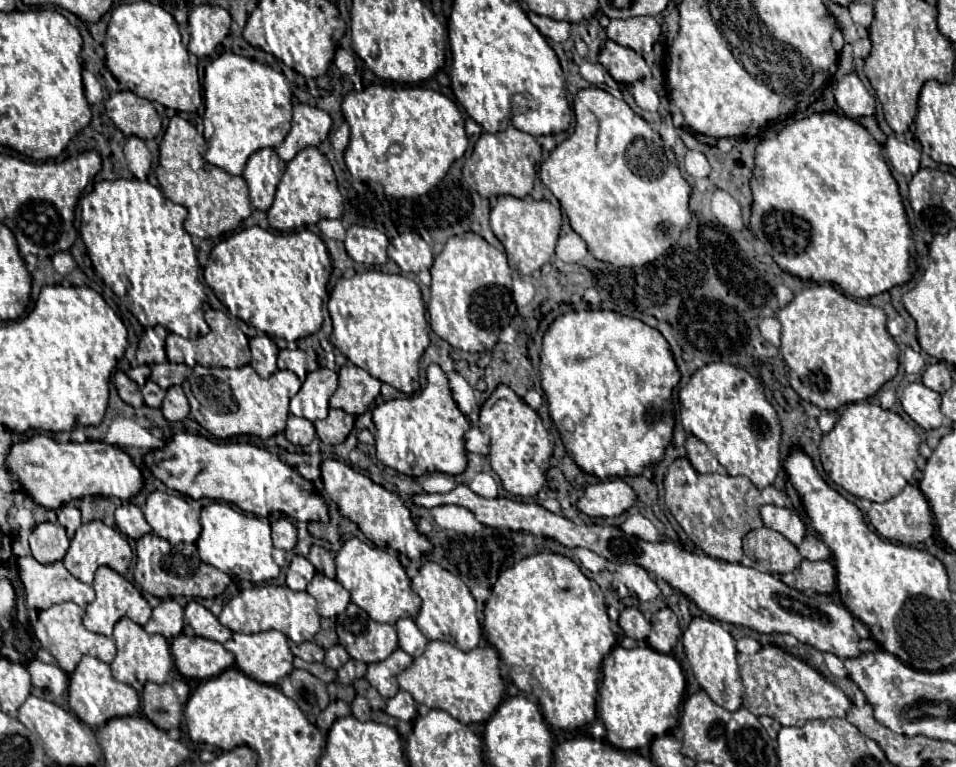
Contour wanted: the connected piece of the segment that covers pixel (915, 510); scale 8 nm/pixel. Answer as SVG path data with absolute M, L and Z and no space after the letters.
M909 484L895 498L891 498L883 504L873 504L871 510L867 512L867 518L873 524L873 528L879 532L879 536L883 536L891 542L901 542L905 546L915 546L919 542L925 542L935 532L933 514L931 514L927 498L923 496L923 492L917 486L909 486Z

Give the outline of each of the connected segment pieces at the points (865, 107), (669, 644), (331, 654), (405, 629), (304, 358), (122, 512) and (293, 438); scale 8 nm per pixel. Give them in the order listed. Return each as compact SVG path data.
M847 74L838 81L834 88L834 97L847 118L871 116L875 112L875 98L863 86L857 74Z
M661 608L657 614L651 616L651 634L647 638L651 648L669 654L675 648L679 636L681 630L677 624L677 616L669 608Z
M333 646L333 648L329 648L327 652L325 652L325 660L323 660L323 664L325 666L329 666L329 668L341 668L345 662L349 660L349 654L347 654L347 650L343 648L343 646Z
M401 618L395 624L395 630L397 630L397 636L399 636L399 648L401 650L411 654L413 658L423 654L429 640L421 634L421 630L417 628L417 624L411 618Z
M296 348L294 350L280 350L277 358L277 367L279 370L291 370L295 372L303 382L307 373L316 370L319 364L317 360L310 358L306 352Z
M125 502L123 506L119 506L115 510L115 524L117 524L117 530L123 536L133 538L133 540L137 540L137 538L141 538L141 536L151 532L151 526L145 520L141 508L131 504L131 502Z
M289 416L287 420L287 428L285 428L285 436L291 444L295 446L307 446L313 438L315 438L315 426L311 420L307 418L297 418L297 416Z

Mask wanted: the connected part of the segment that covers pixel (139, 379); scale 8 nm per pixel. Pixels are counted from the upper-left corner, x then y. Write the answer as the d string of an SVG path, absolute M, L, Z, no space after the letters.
M147 365L131 368L127 375L131 380L136 382L139 387L142 387L149 379L151 370Z

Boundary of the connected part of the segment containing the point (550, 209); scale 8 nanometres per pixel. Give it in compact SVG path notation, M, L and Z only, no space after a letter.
M499 196L491 208L491 230L505 248L509 262L517 268L521 276L531 276L555 254L555 244L561 228L561 210L547 200L531 198L513 198Z

